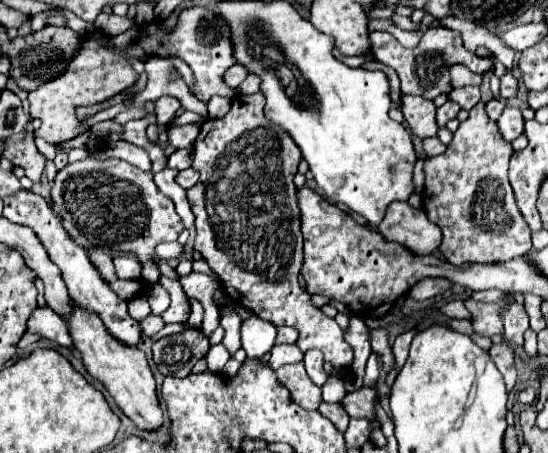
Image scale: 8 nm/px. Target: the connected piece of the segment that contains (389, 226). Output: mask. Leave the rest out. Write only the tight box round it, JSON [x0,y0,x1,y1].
[377,202,443,256]

